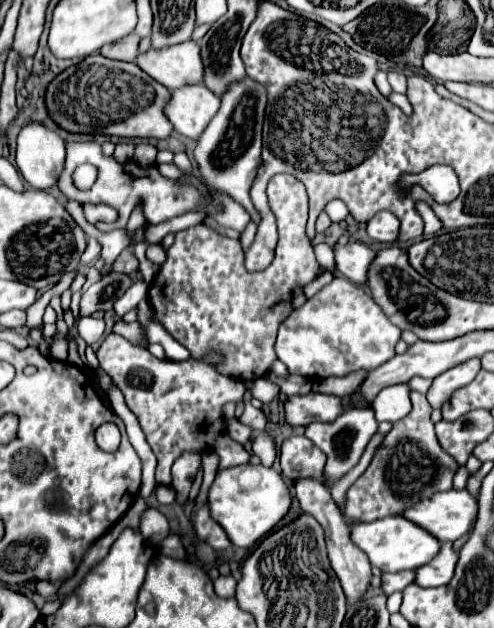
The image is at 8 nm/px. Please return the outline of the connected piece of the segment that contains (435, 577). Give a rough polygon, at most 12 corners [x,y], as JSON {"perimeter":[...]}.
{"perimeter":[[444,542],[438,558],[416,570],[414,584],[438,588],[454,576],[458,554]]}

